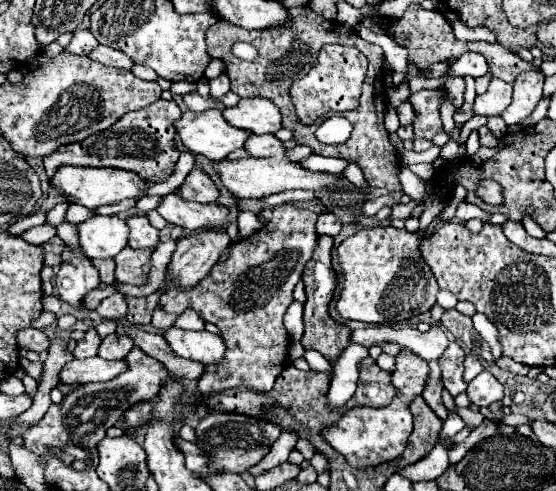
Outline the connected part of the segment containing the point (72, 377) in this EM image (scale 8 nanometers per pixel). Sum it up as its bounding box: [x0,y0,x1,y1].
[57,356,127,386]

